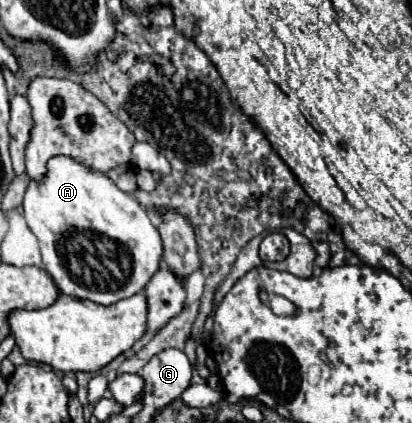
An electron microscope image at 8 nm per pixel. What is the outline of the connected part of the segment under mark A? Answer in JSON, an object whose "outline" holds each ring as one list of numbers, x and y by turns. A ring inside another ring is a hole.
{"outline":[[54,157,52,161,48,161,48,173,46,173,44,181,28,183,28,189,24,195,24,217,28,221,28,227,40,241,42,261,44,261,46,271,50,273,54,283,60,287,60,293,64,293,64,295,88,299,98,305,112,305,120,299,126,299,126,297,132,297,132,295,144,291,146,283,160,269,160,261,162,261,162,253,164,253,162,237,160,237,158,229,152,225,146,209,138,203,138,199,132,193,120,191,108,179,108,175,88,171,80,163,72,161,70,157],[74,233,84,233,84,235,92,233,106,247,104,249,106,255,98,253,98,257,88,255,92,259,86,259,82,249,64,249,62,243,66,243,66,241,62,241,62,239,72,237]]}

